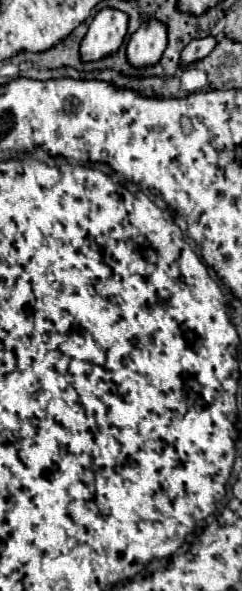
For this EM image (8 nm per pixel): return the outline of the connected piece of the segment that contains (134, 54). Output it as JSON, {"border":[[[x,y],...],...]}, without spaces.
{"border":[[[145,21],[127,43],[127,57],[135,67],[155,65],[167,47],[167,27],[161,21]]]}

